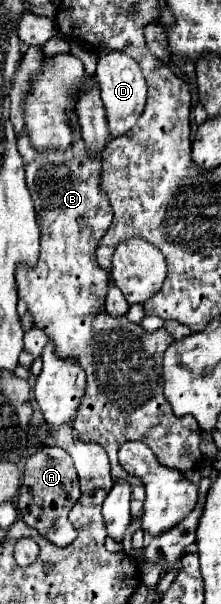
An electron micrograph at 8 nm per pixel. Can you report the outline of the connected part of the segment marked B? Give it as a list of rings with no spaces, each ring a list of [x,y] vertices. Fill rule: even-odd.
[[[76,130],[76,144],[68,148],[68,152],[36,152],[32,144],[28,144],[26,132],[18,136],[18,152],[24,160],[26,184],[32,194],[32,202],[36,208],[36,218],[40,226],[40,258],[36,268],[20,266],[16,270],[18,298],[26,302],[28,312],[32,316],[32,326],[42,330],[52,342],[56,356],[62,360],[74,360],[86,370],[86,394],[80,404],[80,412],[72,422],[74,438],[82,442],[94,442],[104,446],[112,464],[112,480],[128,482],[132,488],[132,520],[138,520],[144,512],[144,486],[136,476],[130,476],[118,464],[118,448],[128,440],[142,440],[152,448],[160,464],[168,468],[176,468],[186,474],[192,468],[200,468],[204,456],[200,452],[200,426],[194,418],[176,418],[170,404],[162,394],[162,356],[168,344],[172,344],[172,336],[158,328],[156,332],[146,332],[138,324],[130,322],[126,316],[110,316],[104,308],[104,296],[108,292],[110,274],[98,266],[96,262],[96,244],[104,236],[106,228],[112,224],[112,206],[108,198],[100,192],[100,160],[88,160],[88,152],[84,152],[84,142],[80,140],[80,130]]]

